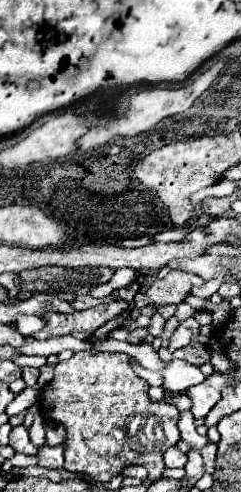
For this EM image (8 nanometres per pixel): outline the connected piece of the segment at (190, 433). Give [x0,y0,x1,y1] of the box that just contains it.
[178,412,208,450]

